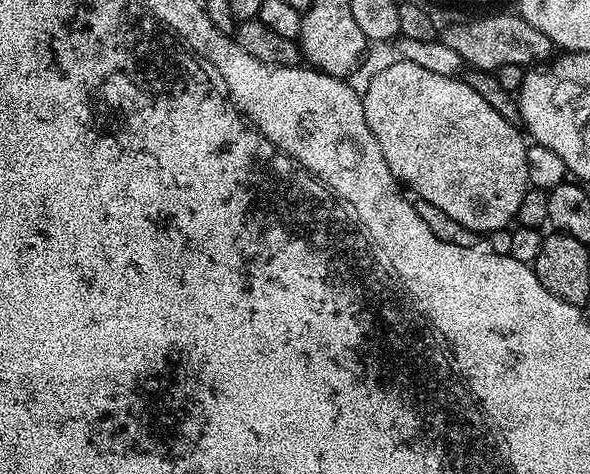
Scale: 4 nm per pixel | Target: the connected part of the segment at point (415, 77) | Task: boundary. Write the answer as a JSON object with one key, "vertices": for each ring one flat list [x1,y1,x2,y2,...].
{"vertices":[[400,59,391,67,372,76,366,83,369,84,366,85,365,91,363,87,361,104,363,105,363,113,367,117,367,125,371,125,371,133,375,133,375,141,379,141,379,149,383,149,383,161,387,161,387,169,391,169,391,173,402,188,408,189,417,199,431,201,431,205,443,209,443,213,447,213,447,217,459,221,459,225,467,225,467,229,472,231,482,233,504,231,516,220,519,204,523,202,523,197,530,189,526,136,520,130,517,132,518,128,514,124,499,117,499,113,495,113,495,109,491,109,491,105,487,105,487,101,483,101,483,97,479,97,479,93,475,93,475,89,471,89,464,78,431,73,428,69,420,68,419,65]]}

